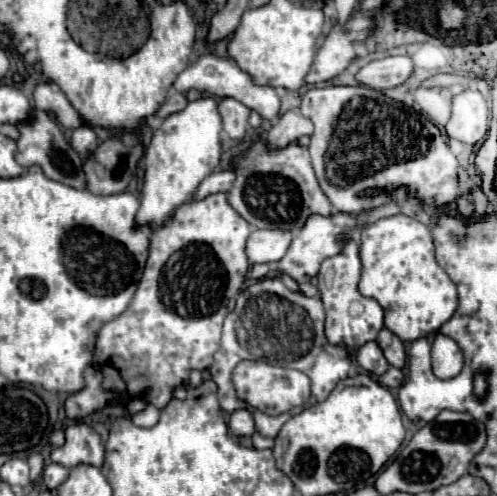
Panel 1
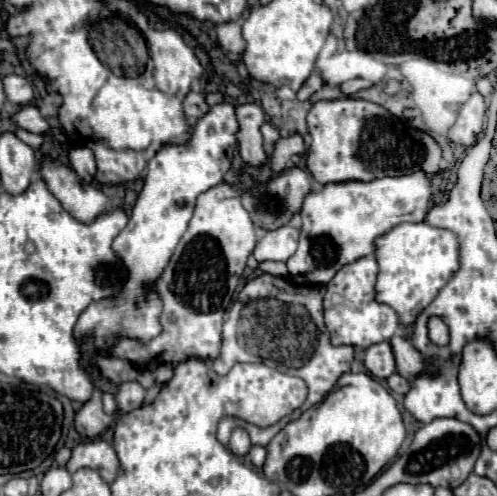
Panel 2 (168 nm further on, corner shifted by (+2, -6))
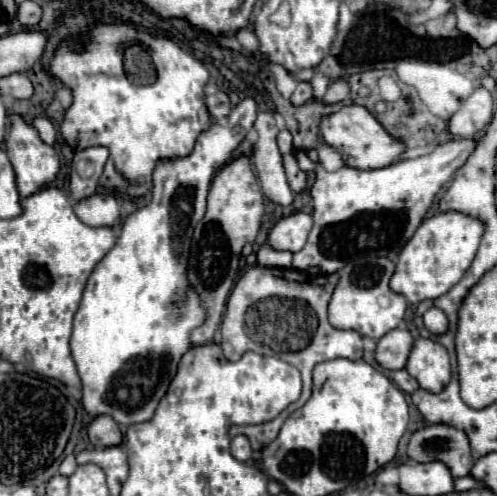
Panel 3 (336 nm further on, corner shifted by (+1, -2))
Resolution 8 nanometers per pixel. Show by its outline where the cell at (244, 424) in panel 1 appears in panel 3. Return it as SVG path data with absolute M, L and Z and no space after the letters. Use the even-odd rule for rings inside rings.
M237 435L237 437L231 439L231 455L233 455L237 461L241 461L241 463L249 461L249 459L251 459L251 451L253 451L253 449L251 449L247 437Z

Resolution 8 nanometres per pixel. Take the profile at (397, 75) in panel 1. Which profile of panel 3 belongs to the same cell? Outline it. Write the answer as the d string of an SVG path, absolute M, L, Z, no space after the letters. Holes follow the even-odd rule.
M337 79L337 81L331 81L329 83L329 89L327 89L327 93L323 95L323 103L339 103L339 101L345 101L345 99L349 99L349 85L347 85L347 81L343 81L343 79Z

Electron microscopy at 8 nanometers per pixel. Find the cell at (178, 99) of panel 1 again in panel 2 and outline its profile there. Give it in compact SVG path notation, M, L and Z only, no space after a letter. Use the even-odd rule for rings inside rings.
M190 91L186 97L184 97L184 115L190 123L194 123L198 117L202 117L210 107L206 105L204 101L204 95L202 93L194 93Z

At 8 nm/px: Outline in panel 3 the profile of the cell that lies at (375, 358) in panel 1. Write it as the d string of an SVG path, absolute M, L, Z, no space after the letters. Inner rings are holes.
M393 329L377 341L375 359L383 369L403 369L413 349L415 337L409 329Z

